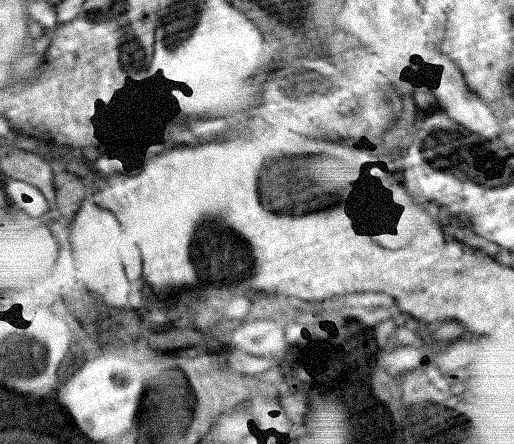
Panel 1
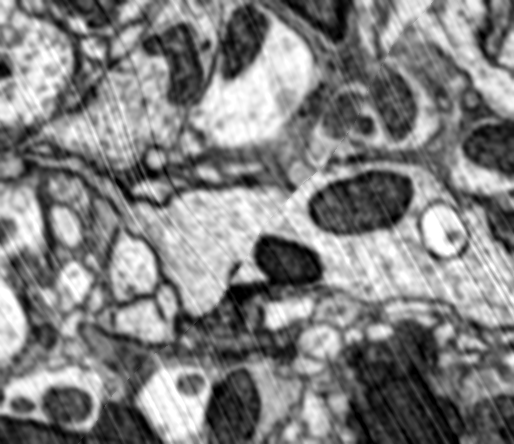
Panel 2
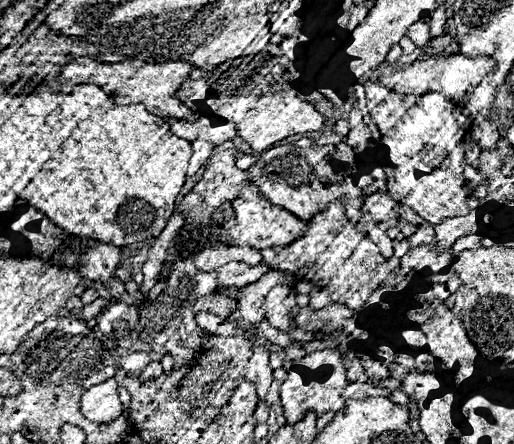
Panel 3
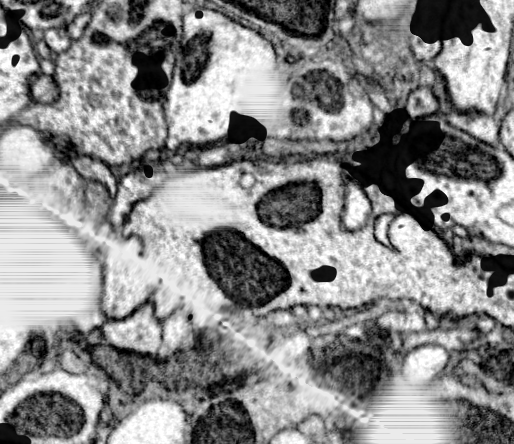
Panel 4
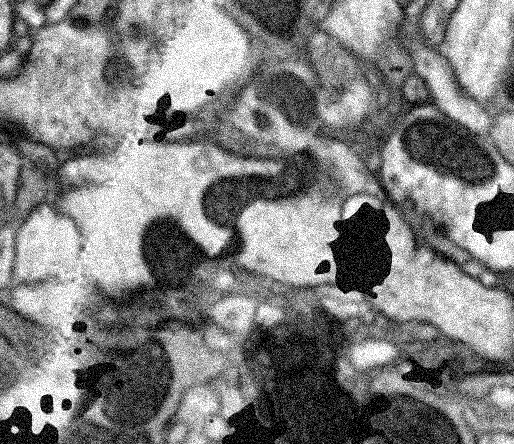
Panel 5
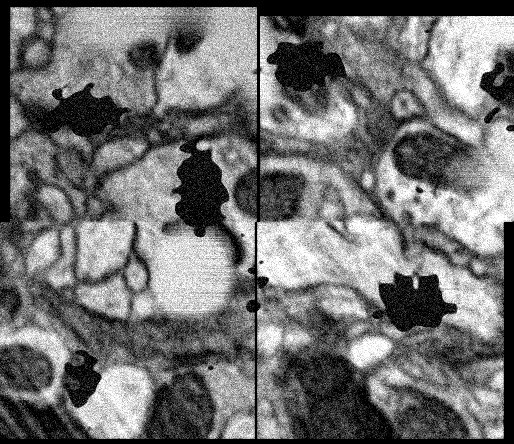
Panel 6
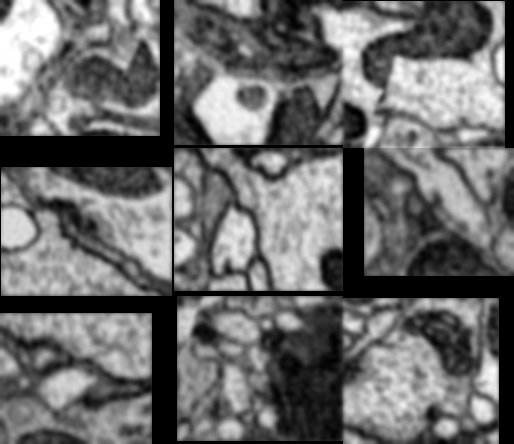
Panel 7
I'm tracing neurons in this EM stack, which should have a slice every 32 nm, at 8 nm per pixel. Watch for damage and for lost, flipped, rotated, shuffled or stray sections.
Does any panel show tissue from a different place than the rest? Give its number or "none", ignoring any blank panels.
3

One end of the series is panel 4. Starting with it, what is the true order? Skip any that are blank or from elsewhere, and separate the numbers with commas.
4, 6, 5, 1, 2, 7

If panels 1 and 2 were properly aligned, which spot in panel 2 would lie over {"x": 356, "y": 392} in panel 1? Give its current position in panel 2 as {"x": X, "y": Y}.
{"x": 409, "y": 390}

